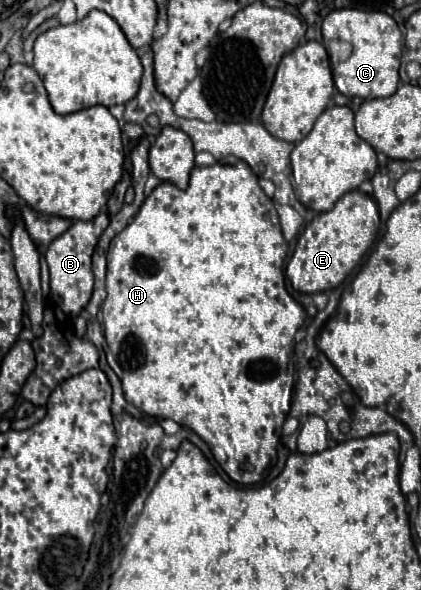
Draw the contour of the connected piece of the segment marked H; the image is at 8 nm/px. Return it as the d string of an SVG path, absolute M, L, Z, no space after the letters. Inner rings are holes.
M245 161L235 165L215 163L211 167L195 167L187 189L177 189L173 183L161 183L141 205L139 213L119 235L113 237L107 251L105 303L102 304L104 336L109 345L109 367L117 373L123 385L125 399L147 415L167 417L183 427L193 429L211 449L221 469L241 485L253 485L263 479L269 465L277 461L277 443L281 439L281 425L292 403L295 369L287 369L293 349L293 335L305 321L305 311L285 289L284 264L287 257L287 242L281 235L279 217L273 199L269 199L257 183L257 175Z

